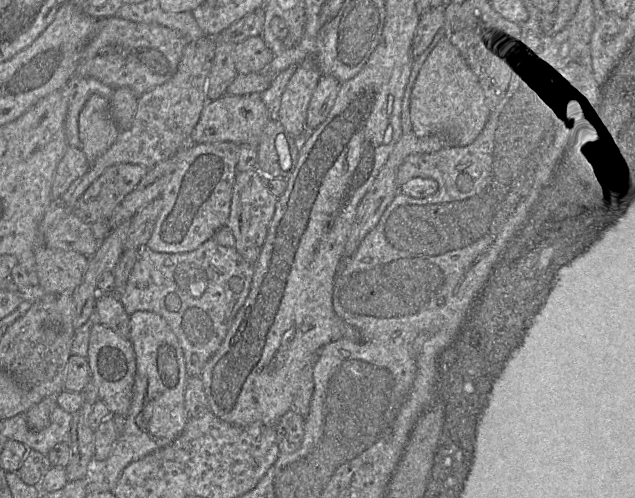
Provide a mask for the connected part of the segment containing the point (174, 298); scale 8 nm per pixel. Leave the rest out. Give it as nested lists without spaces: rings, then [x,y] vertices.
[[[214,238],[188,253],[156,252],[144,247],[139,251],[118,299],[129,316],[136,311],[151,311],[160,315],[179,341],[188,376],[199,377],[243,306],[253,274],[254,265],[246,261],[235,247],[221,246]]]

